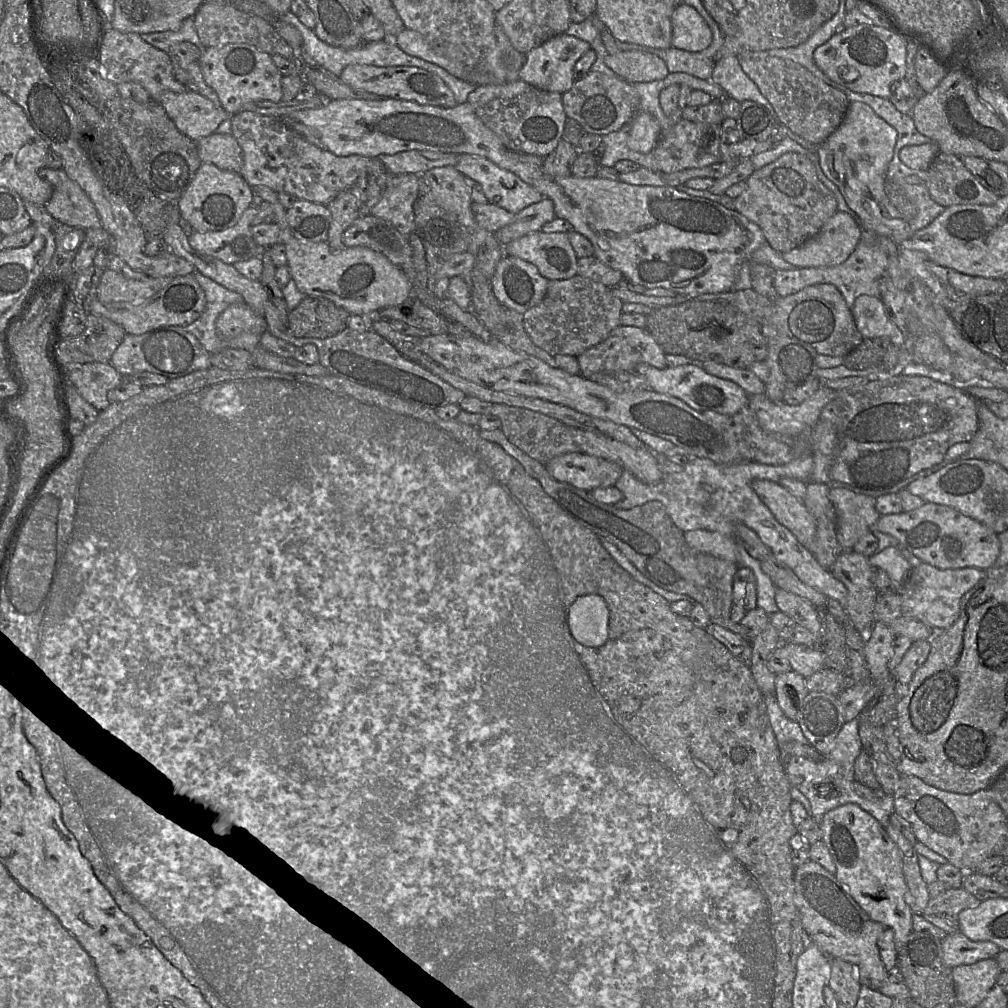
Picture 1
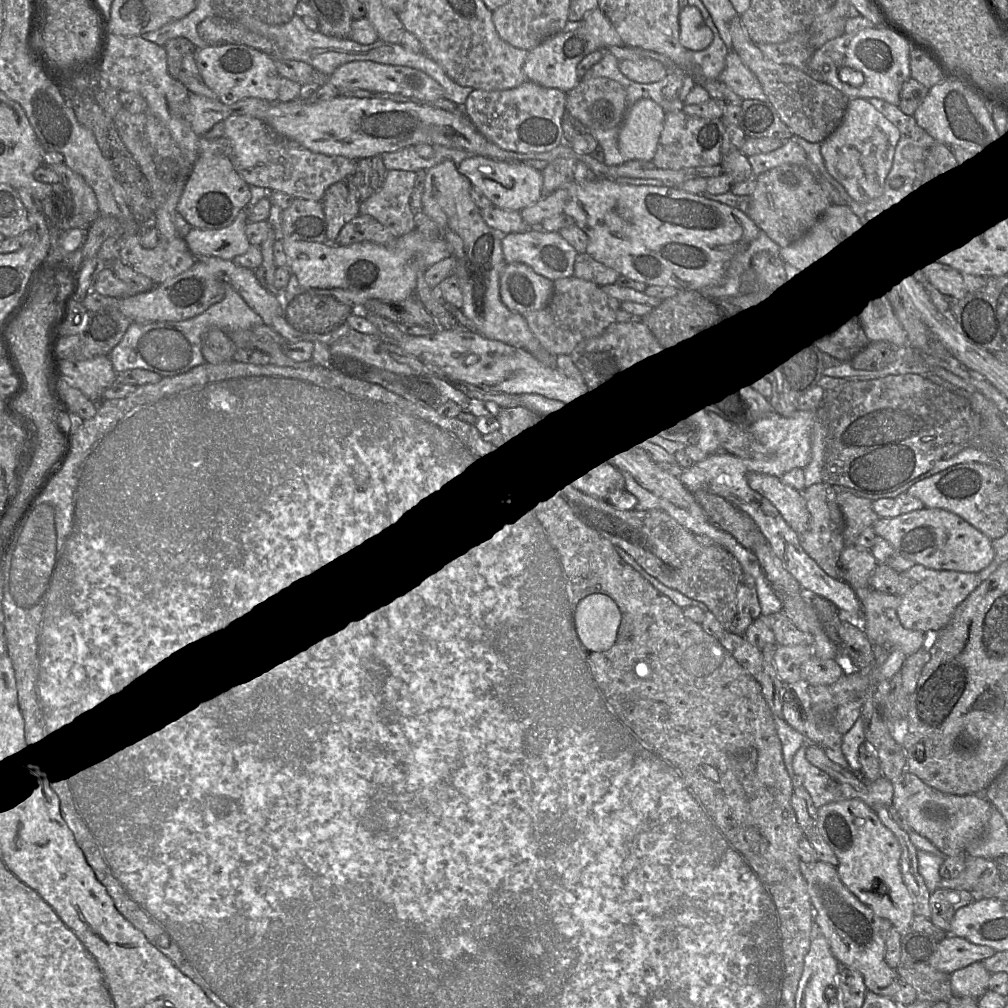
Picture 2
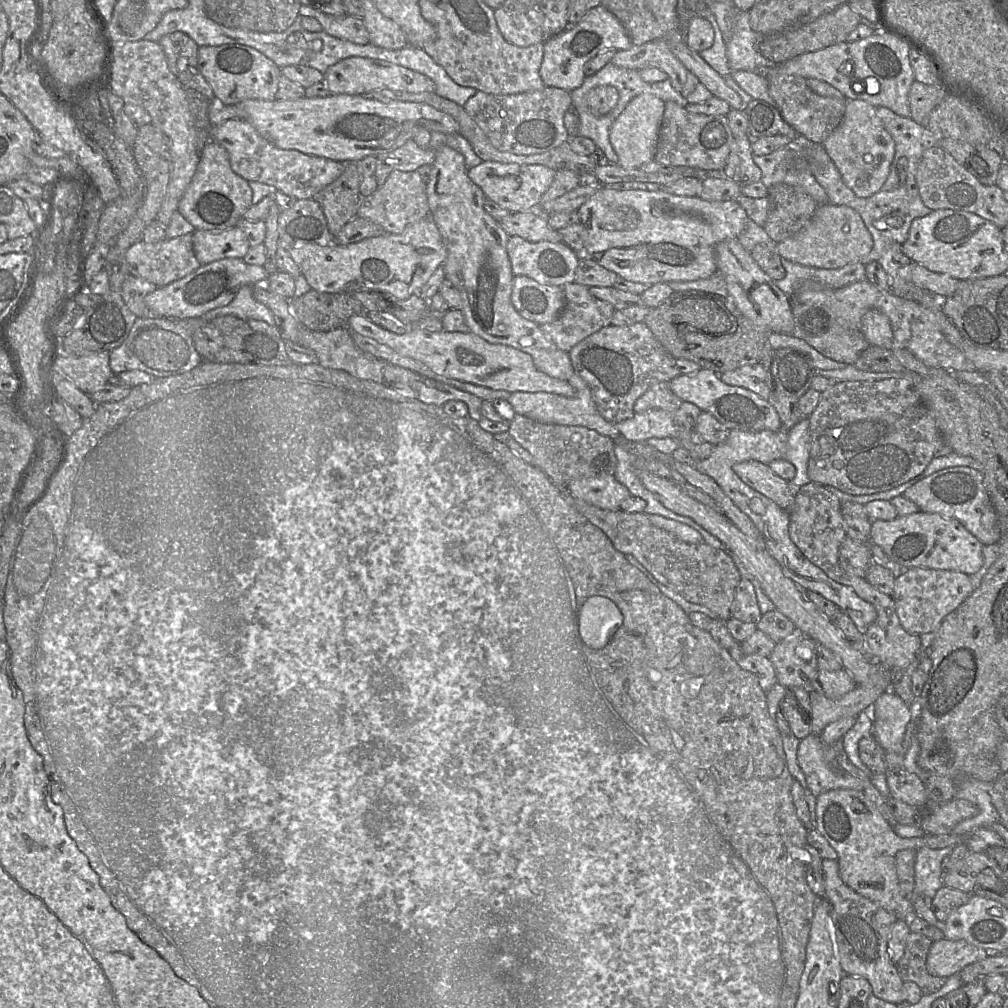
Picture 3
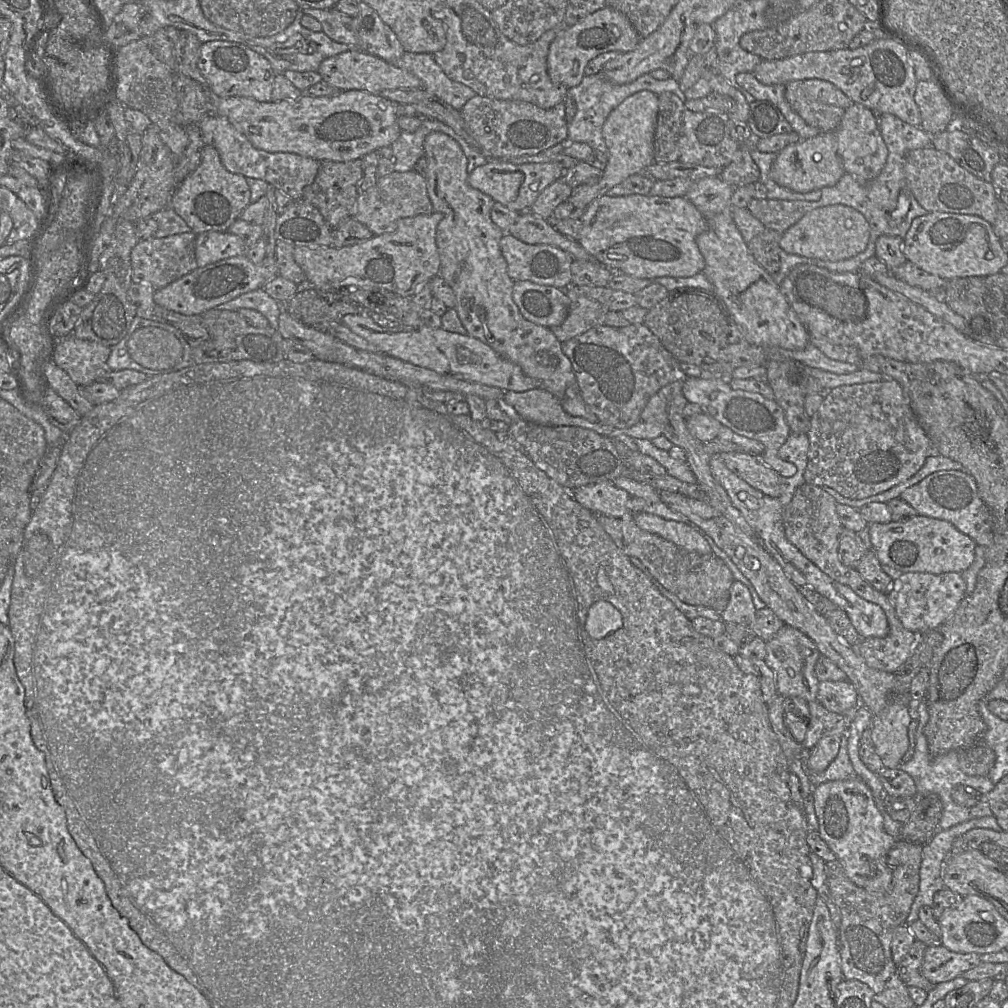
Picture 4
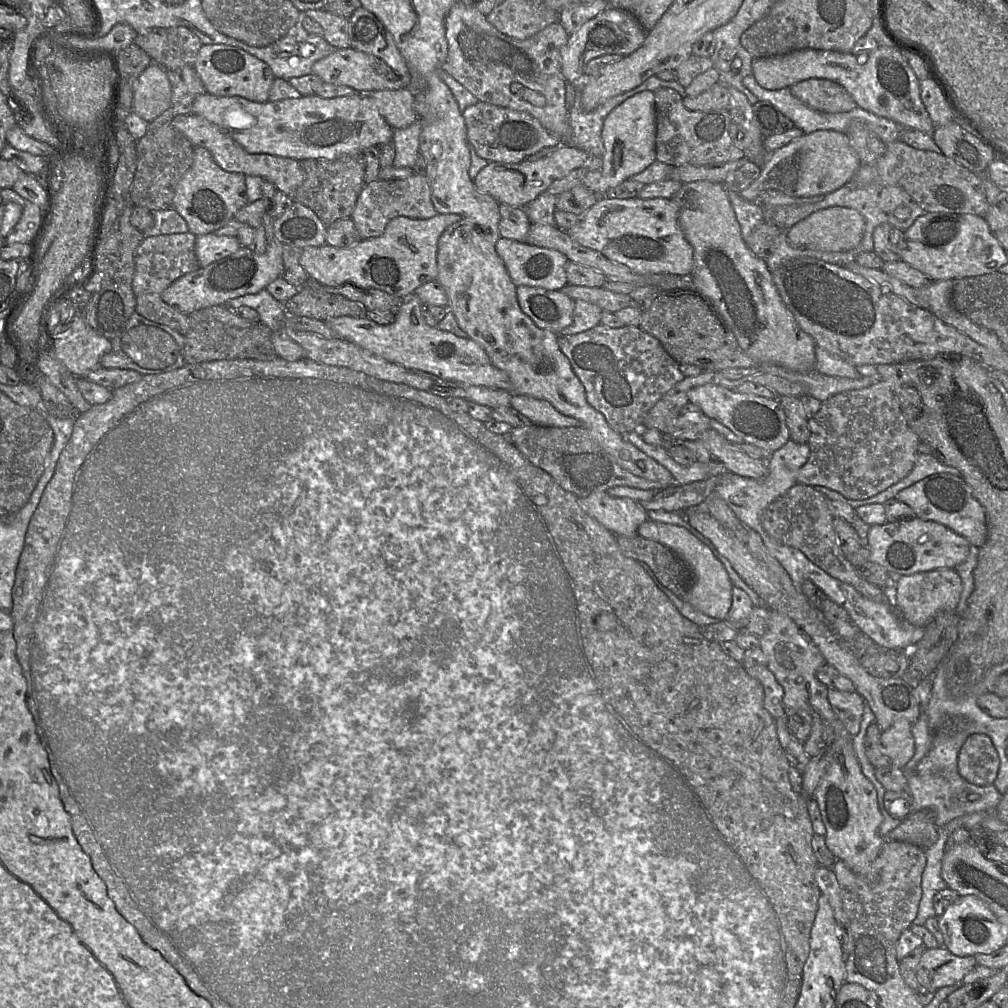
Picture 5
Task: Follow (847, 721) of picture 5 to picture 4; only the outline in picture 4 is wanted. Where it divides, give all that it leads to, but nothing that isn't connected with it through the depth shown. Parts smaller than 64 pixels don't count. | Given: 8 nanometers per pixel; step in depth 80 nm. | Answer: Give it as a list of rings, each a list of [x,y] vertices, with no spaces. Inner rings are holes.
[[[848,680],[821,681],[817,700],[829,711],[843,714],[860,705],[859,695]]]

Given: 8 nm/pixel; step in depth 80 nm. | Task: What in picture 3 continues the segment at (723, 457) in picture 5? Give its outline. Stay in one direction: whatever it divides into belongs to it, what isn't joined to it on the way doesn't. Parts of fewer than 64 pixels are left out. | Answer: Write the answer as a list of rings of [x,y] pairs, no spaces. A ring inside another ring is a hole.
[[[750,460],[734,464],[735,474],[749,487],[763,494],[779,507],[791,510],[794,496],[786,481],[776,475],[767,464]]]

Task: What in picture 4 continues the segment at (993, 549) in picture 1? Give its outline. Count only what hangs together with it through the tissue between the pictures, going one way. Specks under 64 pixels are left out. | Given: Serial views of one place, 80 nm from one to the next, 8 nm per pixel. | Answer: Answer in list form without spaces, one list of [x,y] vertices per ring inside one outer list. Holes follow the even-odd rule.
[[[917,514],[889,523],[872,523],[869,534],[872,550],[880,564],[891,566],[902,573],[962,573],[973,563],[975,558],[974,551],[977,546],[975,541],[946,520]]]

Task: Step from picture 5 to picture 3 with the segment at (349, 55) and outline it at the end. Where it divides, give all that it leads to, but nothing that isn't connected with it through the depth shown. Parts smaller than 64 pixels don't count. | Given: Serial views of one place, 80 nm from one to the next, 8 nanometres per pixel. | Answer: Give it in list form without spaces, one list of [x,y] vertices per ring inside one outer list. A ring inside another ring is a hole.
[[[354,56],[343,59],[328,67],[323,76],[323,82],[331,95],[362,95],[375,90],[392,90],[405,93],[435,91],[435,83],[417,71],[387,61],[364,57]]]

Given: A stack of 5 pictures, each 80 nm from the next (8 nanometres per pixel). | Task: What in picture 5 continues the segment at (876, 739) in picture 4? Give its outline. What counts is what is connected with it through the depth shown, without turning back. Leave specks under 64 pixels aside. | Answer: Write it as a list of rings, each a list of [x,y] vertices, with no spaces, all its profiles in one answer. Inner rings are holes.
[[[904,718],[895,721],[887,730],[881,732],[881,751],[890,759],[890,764],[904,768],[914,754],[912,724]]]

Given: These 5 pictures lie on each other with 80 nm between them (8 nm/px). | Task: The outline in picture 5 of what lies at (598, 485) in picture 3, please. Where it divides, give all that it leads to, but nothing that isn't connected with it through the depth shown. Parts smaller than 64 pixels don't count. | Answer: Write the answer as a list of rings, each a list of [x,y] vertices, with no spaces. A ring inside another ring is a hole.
[[[594,492],[579,498],[583,509],[616,536],[638,534],[639,526],[648,520],[647,511],[640,502],[626,497]]]

